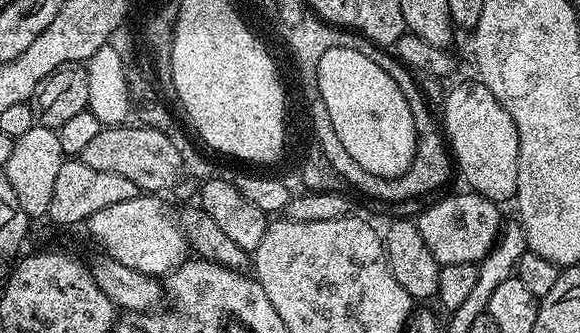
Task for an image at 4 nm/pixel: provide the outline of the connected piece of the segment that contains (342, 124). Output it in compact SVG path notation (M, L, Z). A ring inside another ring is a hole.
M328 48L317 57L316 94L328 108L328 116L332 118L336 136L339 137L344 151L352 156L352 160L356 160L360 169L372 176L398 178L411 170L418 152L418 133L412 120L412 108L408 108L404 92L396 88L396 80L392 80L392 76L383 72L373 60L368 60L368 56L363 56L361 52L352 52L352 48Z

